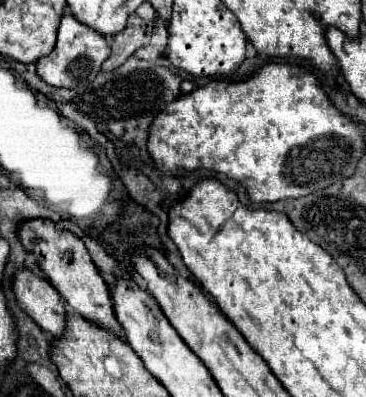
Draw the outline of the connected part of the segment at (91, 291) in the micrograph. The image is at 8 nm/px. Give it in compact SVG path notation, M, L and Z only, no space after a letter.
M32 221L32 225L24 225L24 229L20 229L20 241L24 241L26 249L30 249L42 261L42 273L66 299L66 305L72 313L96 323L102 329L112 331L116 337L122 337L122 327L114 313L110 289L90 259L90 253L80 237L70 231L56 231L52 221Z

